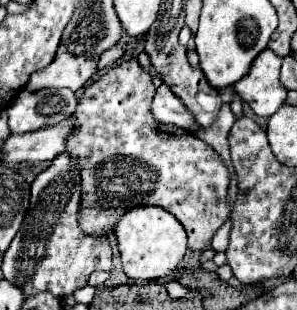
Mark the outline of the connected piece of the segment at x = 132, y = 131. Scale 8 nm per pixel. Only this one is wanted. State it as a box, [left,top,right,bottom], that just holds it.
[67,59,231,251]

